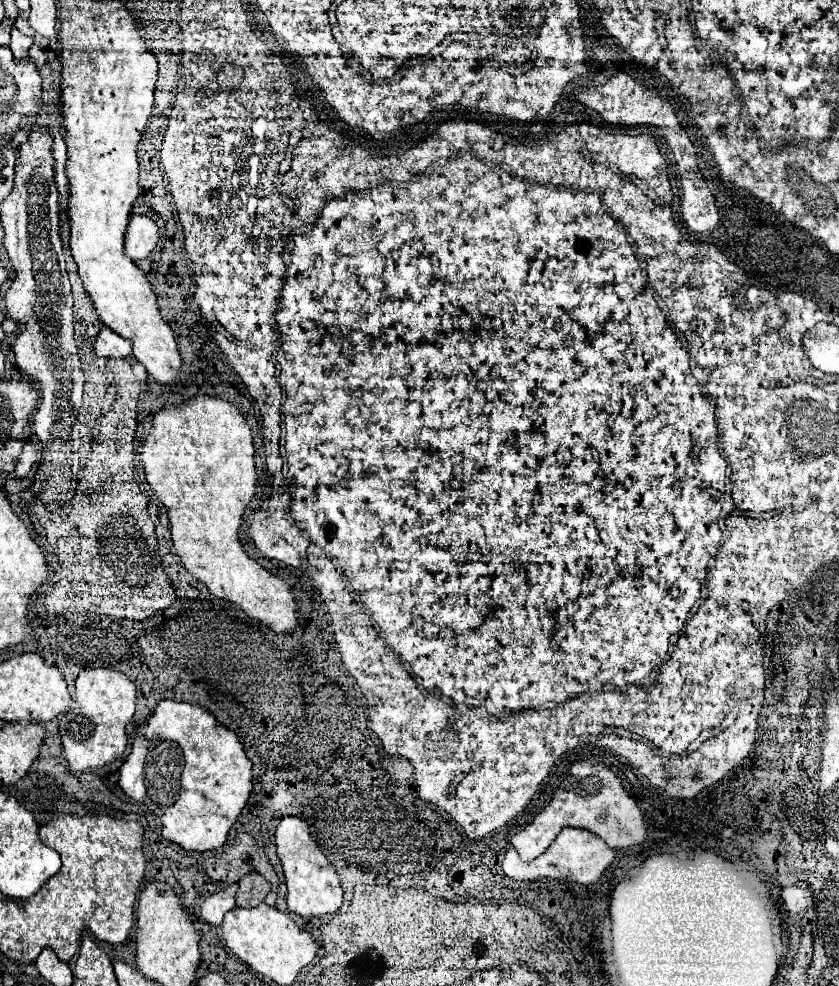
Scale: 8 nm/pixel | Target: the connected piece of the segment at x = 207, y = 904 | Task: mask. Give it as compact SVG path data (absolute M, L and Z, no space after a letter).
M222 890L212 896L208 896L202 904L202 920L220 926L224 920L224 914L236 906L232 890Z

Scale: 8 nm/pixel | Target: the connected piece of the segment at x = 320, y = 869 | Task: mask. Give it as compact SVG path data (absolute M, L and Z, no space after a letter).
M282 818L276 828L276 852L284 868L288 886L288 910L298 916L322 916L336 912L342 904L342 888L334 866L322 854L310 836L310 828L302 818Z

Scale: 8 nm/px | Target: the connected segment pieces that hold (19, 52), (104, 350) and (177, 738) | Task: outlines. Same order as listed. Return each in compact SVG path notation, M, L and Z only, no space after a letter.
M12 28L12 42L10 42L10 50L18 60L22 60L26 54L28 54L28 48L32 46L32 38L30 36L24 36L22 32L18 32L16 28Z
M102 328L96 336L94 350L102 358L128 358L132 356L132 342L118 336L110 328Z
M160 700L154 714L138 728L132 754L120 768L120 788L136 802L144 802L162 820L162 836L184 850L214 850L226 842L226 836L240 816L252 792L252 762L246 758L240 740L228 728L216 724L216 718L188 702Z

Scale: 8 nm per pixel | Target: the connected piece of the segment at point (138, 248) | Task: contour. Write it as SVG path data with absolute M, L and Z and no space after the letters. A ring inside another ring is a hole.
M134 214L126 228L126 254L132 260L146 258L158 242L158 226L148 218Z

